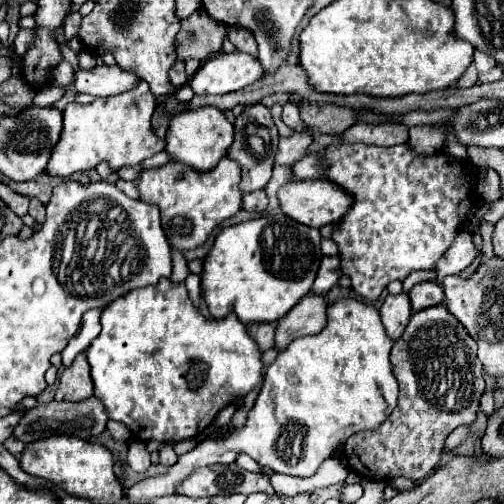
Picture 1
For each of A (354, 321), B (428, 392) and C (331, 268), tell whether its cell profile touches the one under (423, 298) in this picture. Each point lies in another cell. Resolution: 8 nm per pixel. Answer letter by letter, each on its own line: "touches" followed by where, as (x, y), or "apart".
A: apart
B: touches (428, 308)
C: apart

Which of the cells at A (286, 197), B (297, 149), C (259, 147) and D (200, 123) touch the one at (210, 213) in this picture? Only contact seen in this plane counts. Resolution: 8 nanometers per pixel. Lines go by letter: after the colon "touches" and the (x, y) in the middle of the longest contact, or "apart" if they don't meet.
A: apart
B: apart
C: touches (240, 172)
D: touches (197, 169)

